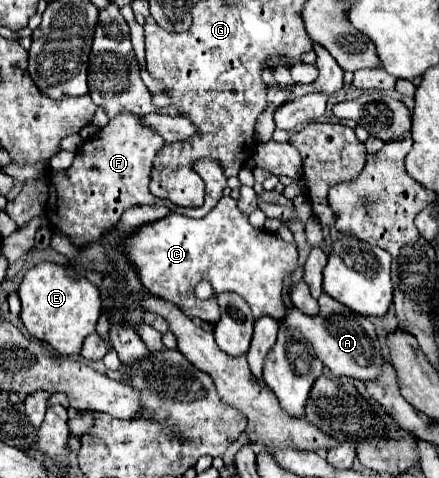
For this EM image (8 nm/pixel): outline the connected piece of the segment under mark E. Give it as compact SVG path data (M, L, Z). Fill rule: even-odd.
M37 263L25 273L19 285L19 297L21 321L27 331L33 337L49 343L61 355L77 355L85 337L89 333L95 333L95 325L101 315L99 289L71 267Z

